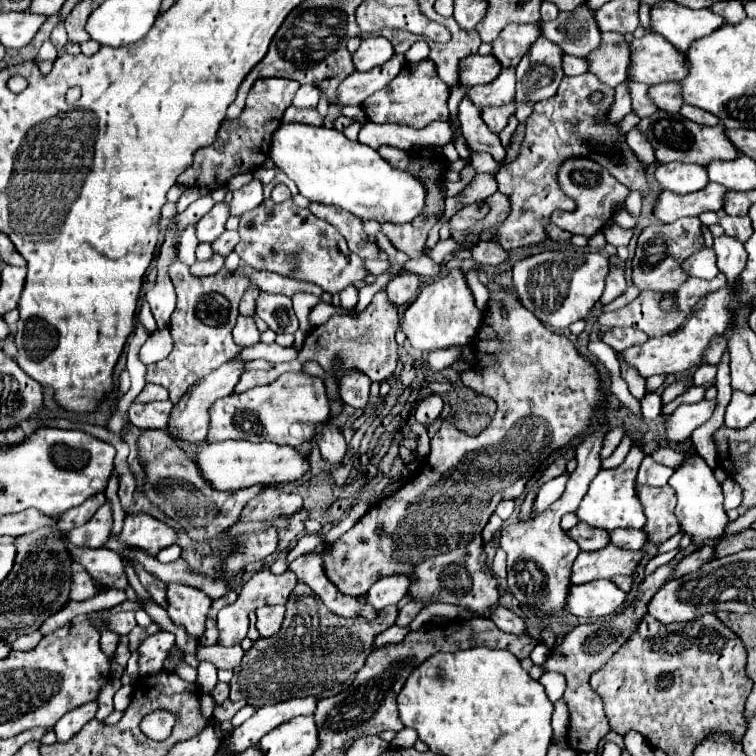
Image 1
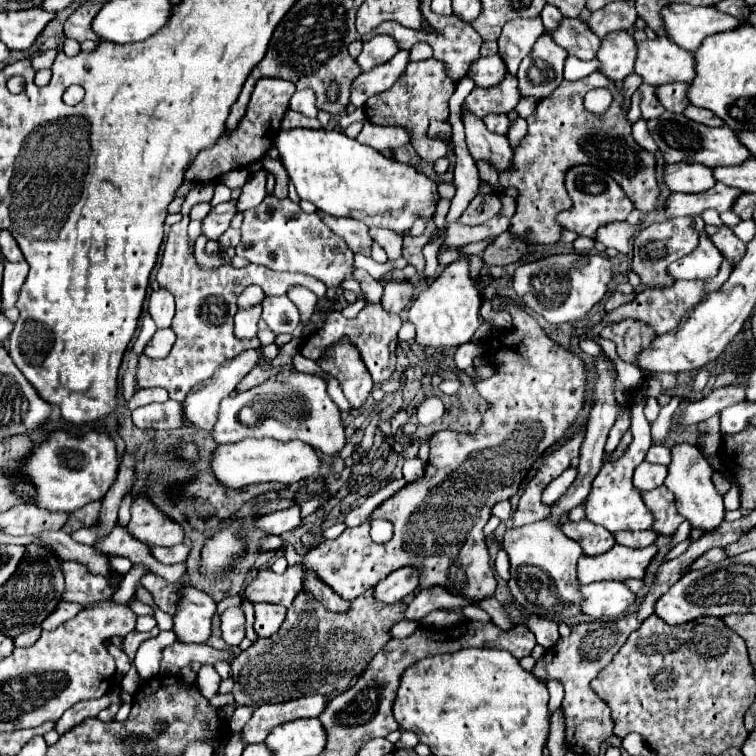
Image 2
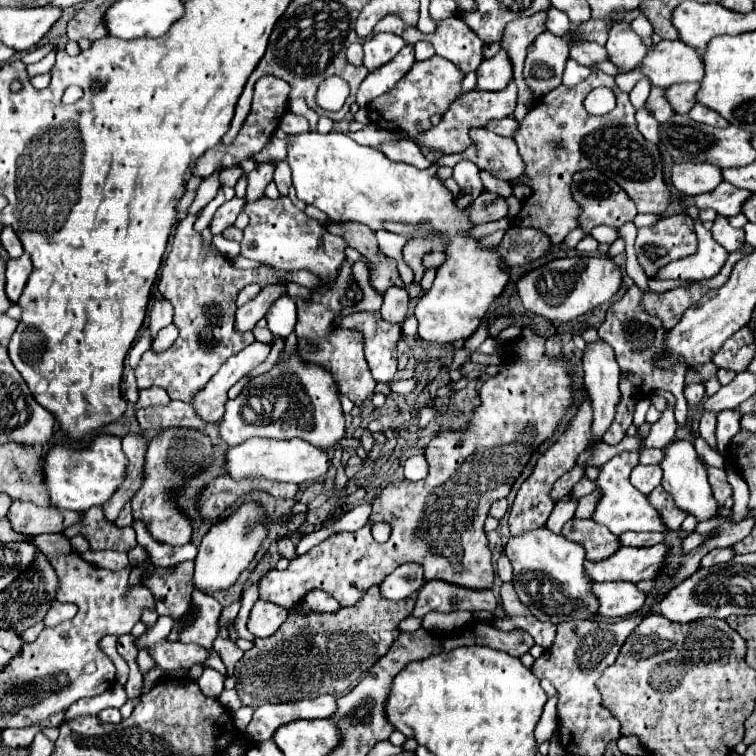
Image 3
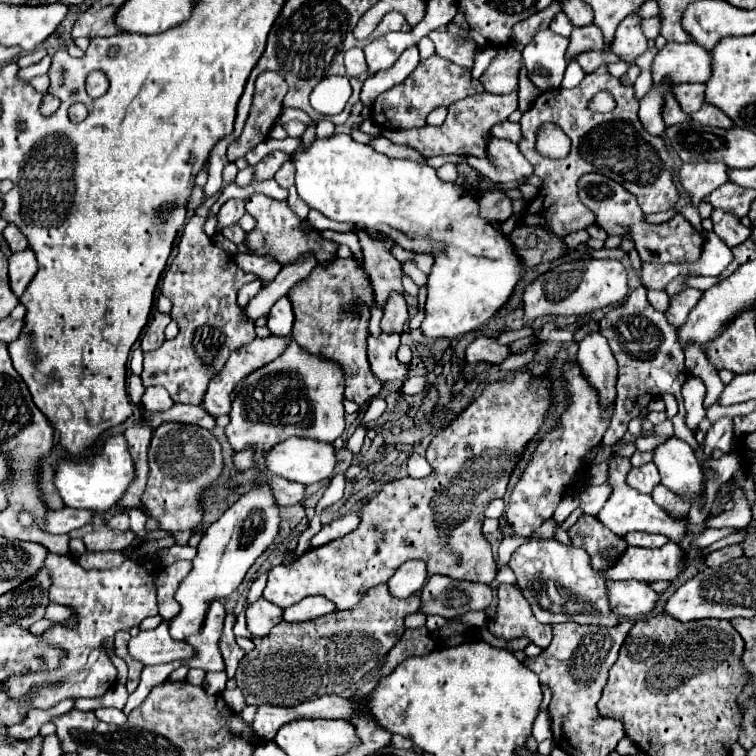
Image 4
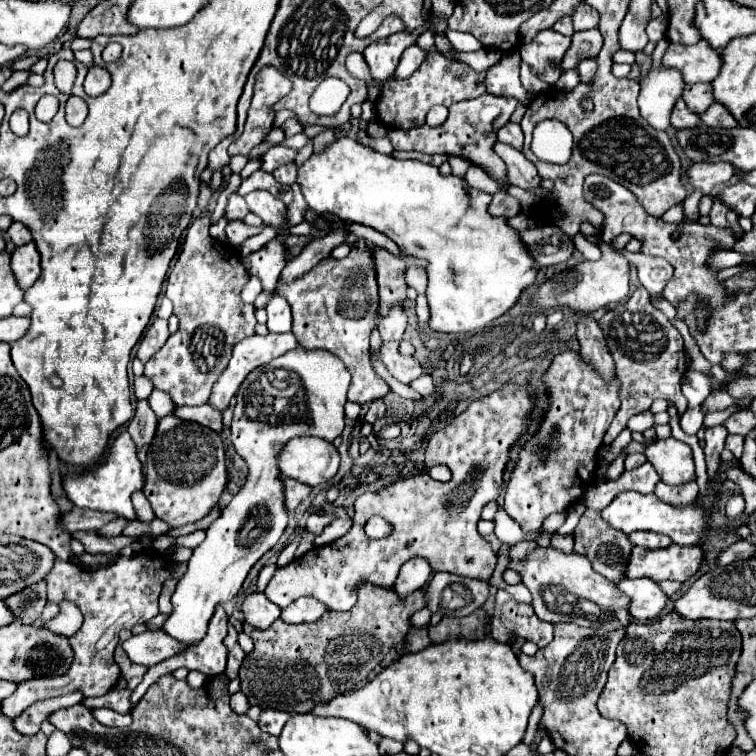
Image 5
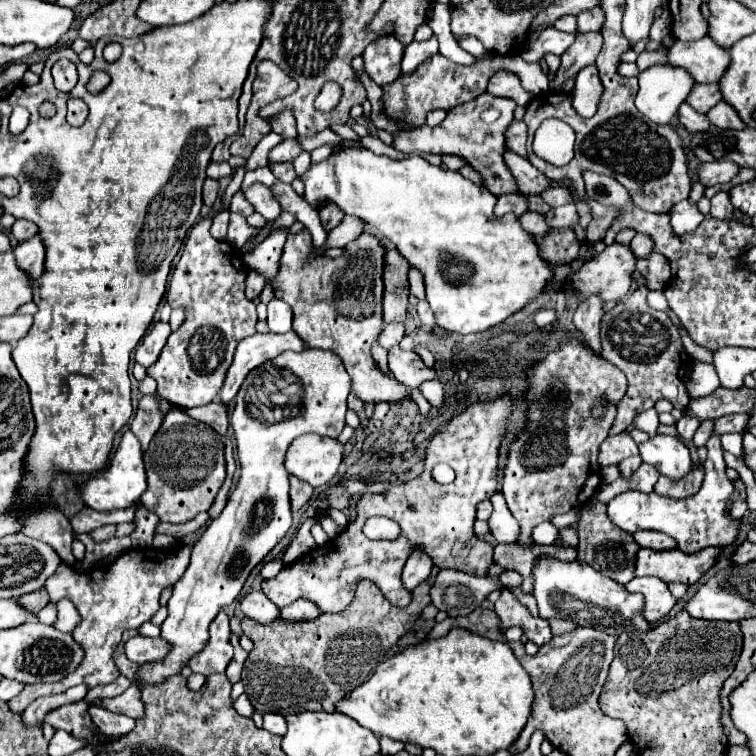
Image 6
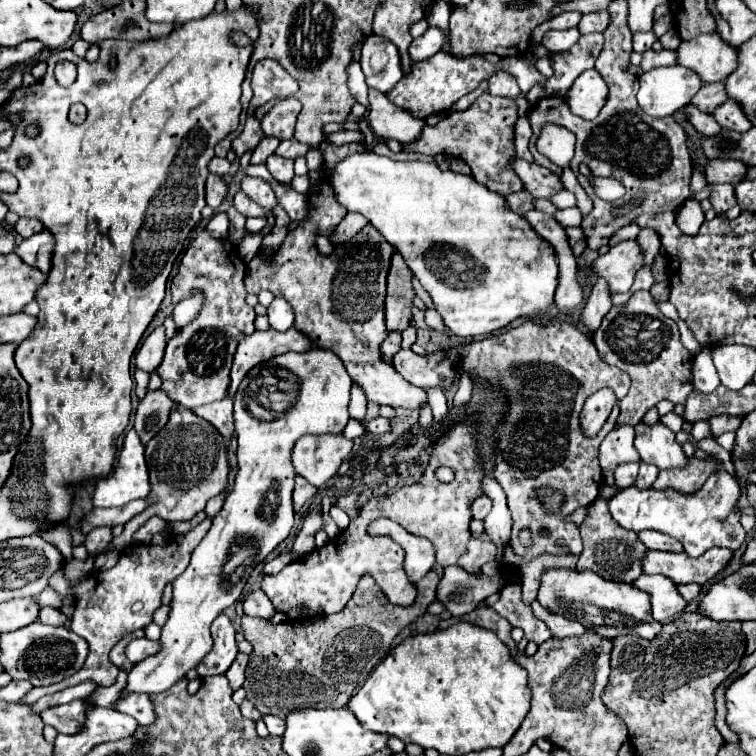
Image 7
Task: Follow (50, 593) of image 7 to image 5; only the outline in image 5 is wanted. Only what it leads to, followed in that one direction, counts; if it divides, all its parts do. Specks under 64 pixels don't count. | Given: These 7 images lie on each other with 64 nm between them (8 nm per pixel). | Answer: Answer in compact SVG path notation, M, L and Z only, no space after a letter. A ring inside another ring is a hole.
M46 582L24 588L24 592L16 592L16 596L8 596L6 604L12 614L16 614L16 620L24 624L36 622L46 606Z

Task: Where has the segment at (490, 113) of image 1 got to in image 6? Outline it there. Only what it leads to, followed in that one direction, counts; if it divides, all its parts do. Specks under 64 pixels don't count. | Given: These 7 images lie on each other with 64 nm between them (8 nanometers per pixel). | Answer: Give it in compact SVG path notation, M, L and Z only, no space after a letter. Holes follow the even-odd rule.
M514 120L508 128L508 148L524 158L528 158L526 152L526 138L528 138L528 126L522 120Z

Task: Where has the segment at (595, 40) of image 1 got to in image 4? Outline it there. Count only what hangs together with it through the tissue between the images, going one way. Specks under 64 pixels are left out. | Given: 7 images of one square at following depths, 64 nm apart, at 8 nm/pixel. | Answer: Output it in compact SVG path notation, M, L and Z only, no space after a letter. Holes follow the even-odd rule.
M584 52L582 56L578 56L576 58L576 62L582 66L582 70L586 72L586 74L592 74L594 70L600 66L600 64L604 64L604 62L619 62L620 57L613 52L611 54L604 54L604 52Z

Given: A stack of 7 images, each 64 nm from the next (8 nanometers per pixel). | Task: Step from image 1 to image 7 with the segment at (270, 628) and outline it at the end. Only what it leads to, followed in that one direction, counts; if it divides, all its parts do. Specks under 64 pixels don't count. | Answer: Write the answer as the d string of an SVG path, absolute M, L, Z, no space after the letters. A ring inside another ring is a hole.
M254 590L244 600L244 614L246 616L258 616L258 618L270 618L274 614L274 606L270 604L268 596L262 590Z

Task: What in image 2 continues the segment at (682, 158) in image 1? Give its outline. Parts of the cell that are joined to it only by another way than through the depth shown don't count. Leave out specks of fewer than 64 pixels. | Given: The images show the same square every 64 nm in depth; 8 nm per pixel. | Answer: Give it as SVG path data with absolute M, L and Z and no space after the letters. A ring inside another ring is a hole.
M666 112L660 120L648 120L648 128L658 144L658 150L664 154L664 160L670 164L674 162L700 162L708 164L710 168L716 166L738 166L752 158L748 148L740 142L738 134L730 126L722 128L710 128L704 124L698 124L694 120L688 120L684 114L672 114Z

